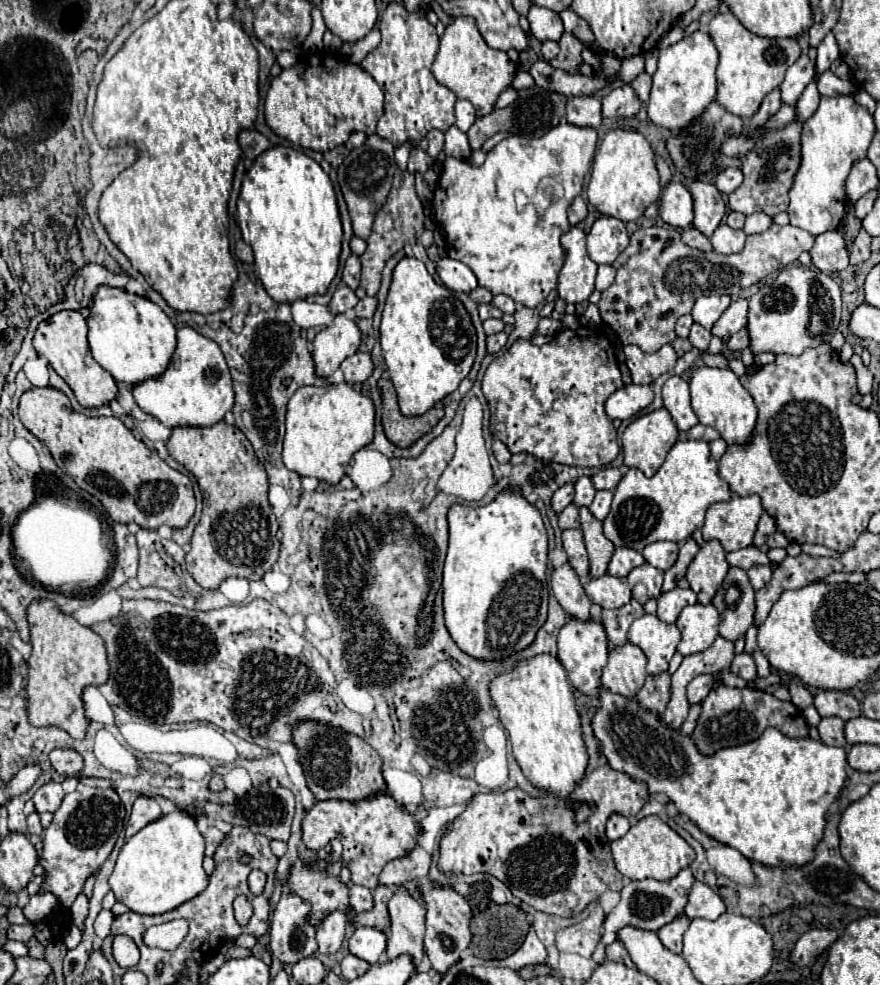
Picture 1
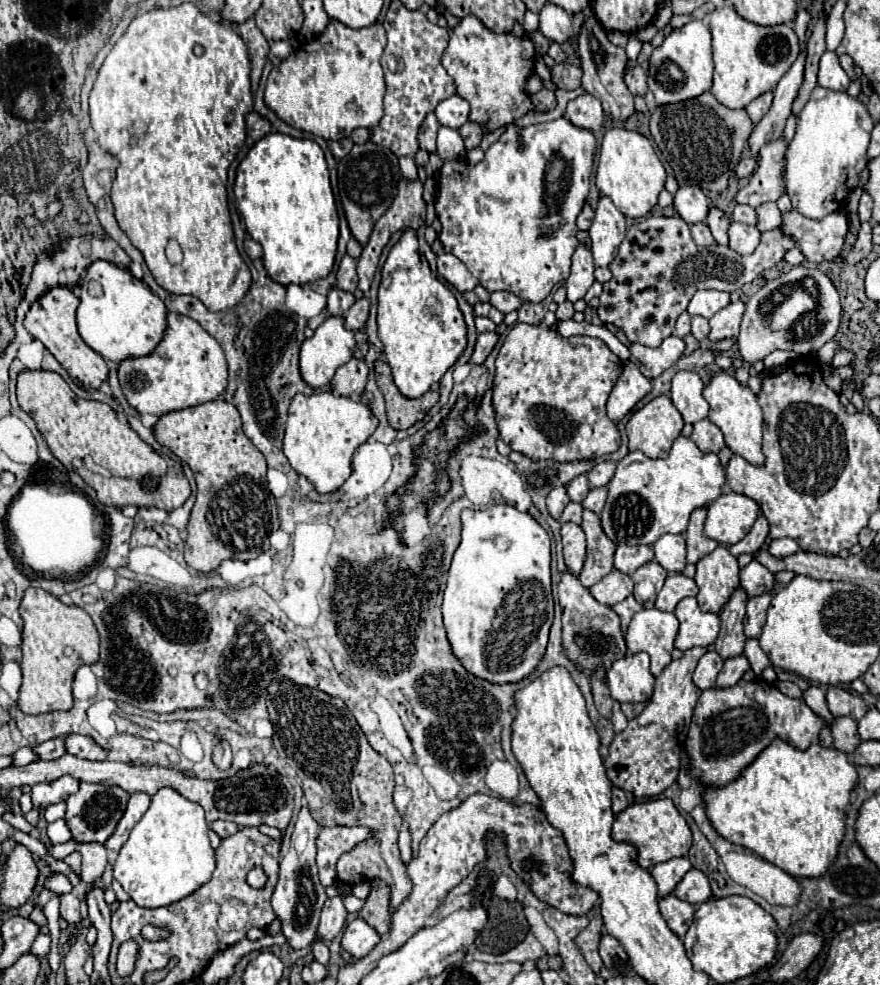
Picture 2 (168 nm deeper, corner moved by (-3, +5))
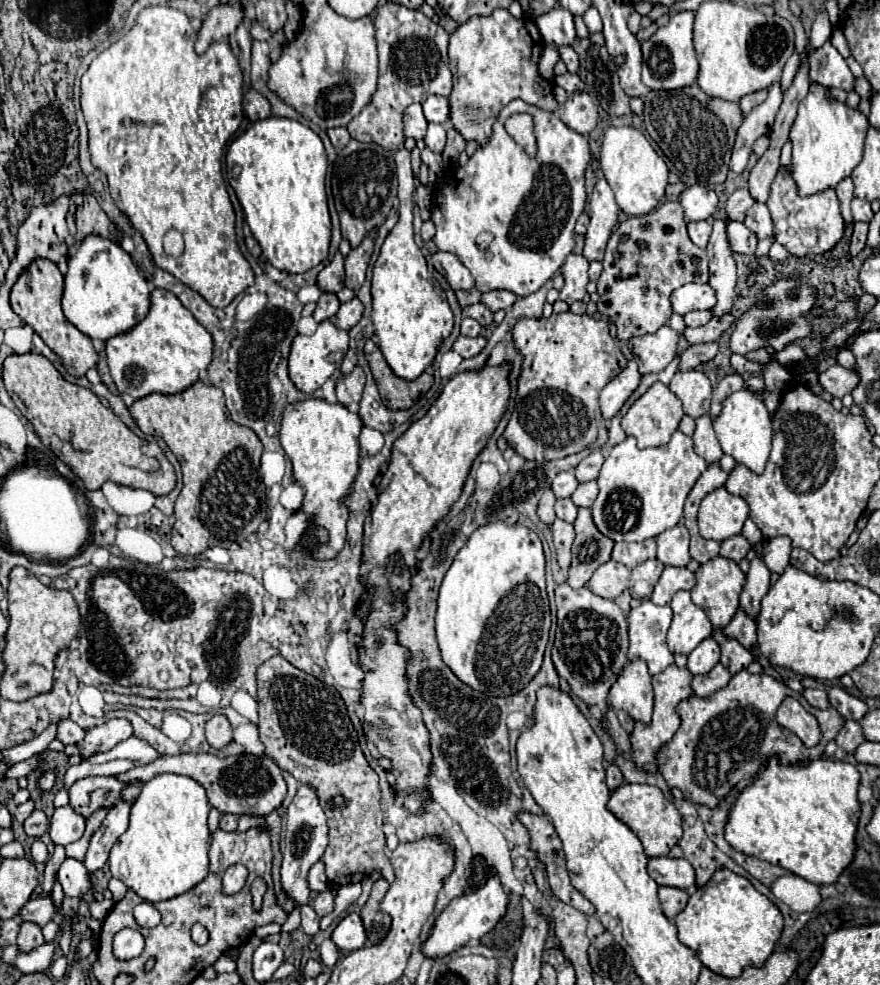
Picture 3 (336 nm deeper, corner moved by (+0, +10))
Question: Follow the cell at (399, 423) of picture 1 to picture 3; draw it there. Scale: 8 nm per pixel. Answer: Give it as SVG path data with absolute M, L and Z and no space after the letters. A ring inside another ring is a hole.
M372 338L366 340L364 354L366 354L370 370L374 374L374 380L378 384L382 402L388 408L392 408L392 410L406 410L406 408L410 408L416 402L416 398L420 394L424 394L434 382L430 372L422 372L422 376L418 376L416 380L402 380L402 378L394 376L392 368L384 360L380 348L376 346L376 342Z

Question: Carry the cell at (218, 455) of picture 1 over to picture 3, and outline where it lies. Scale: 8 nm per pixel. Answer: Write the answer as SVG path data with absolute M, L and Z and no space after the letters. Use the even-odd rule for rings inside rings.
M194 382L190 388L178 394L148 394L144 398L134 400L128 408L134 422L144 434L160 436L166 446L178 456L182 466L182 482L184 488L174 504L174 524L172 524L172 548L182 556L196 556L212 546L234 548L240 546L248 534L258 532L262 524L266 524L266 486L258 474L262 442L252 428L236 424L224 404L224 392L216 386L208 386L204 382Z

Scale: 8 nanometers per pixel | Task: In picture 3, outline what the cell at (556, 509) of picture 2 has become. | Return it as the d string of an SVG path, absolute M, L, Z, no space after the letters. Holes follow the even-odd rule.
M548 488L548 490L542 494L540 504L538 504L538 518L540 518L544 524L548 524L548 526L556 520L556 514L554 514L554 502L556 502L556 498L554 498L552 490Z

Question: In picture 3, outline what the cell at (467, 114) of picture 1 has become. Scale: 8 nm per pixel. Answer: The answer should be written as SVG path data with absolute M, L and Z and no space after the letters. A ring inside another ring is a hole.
M428 96L422 102L422 110L424 110L424 116L428 122L438 122L438 124L448 122L450 108L448 108L448 100L444 96Z

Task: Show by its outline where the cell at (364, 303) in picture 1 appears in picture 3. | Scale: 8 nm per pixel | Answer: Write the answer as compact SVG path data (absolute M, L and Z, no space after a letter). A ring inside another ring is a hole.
M352 298L350 302L342 304L338 314L334 316L334 324L336 328L342 328L342 330L350 330L352 326L356 326L356 322L360 320L362 316L362 302L358 298Z

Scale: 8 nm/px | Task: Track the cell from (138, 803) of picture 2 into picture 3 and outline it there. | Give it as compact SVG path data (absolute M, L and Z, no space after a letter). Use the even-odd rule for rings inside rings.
M120 800L118 804L114 804L114 808L110 808L102 826L92 834L90 846L84 858L84 864L90 872L100 870L108 862L112 846L116 844L120 834L124 834L128 828L128 814L130 814L130 804Z

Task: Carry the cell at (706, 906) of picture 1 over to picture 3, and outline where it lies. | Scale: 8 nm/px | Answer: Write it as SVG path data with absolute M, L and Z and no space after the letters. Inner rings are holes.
M668 856L650 858L648 860L648 874L660 886L674 886L674 888L686 890L696 884L694 868L684 858L668 858Z

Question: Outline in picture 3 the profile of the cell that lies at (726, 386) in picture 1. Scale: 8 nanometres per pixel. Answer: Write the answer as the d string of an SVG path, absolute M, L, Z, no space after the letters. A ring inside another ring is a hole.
M738 390L724 400L724 408L714 422L714 430L724 454L730 454L738 464L744 464L756 474L764 472L764 466L770 456L772 414L766 410L764 402L760 402L750 390Z

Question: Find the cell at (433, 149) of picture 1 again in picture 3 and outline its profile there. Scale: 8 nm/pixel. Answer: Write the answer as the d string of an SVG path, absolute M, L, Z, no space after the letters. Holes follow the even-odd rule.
M410 104L410 108L406 108L406 112L404 112L402 122L404 122L404 136L410 136L414 140L422 140L426 136L428 122L422 114L420 104Z

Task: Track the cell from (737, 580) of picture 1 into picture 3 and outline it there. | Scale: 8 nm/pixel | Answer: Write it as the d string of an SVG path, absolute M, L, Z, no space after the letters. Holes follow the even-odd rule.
M716 630L714 632L714 638L716 642L720 644L722 648L722 664L728 668L730 674L736 674L744 668L748 668L752 662L754 662L754 656L750 650L746 650L738 640L732 640L732 638L726 638L722 634L722 630Z

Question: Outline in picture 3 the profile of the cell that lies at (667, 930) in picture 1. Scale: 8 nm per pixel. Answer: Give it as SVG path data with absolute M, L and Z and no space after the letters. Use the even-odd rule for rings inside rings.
M660 886L658 888L658 898L662 904L662 910L666 914L668 920L674 920L676 914L686 906L688 902L688 892L682 888L668 888L668 886Z

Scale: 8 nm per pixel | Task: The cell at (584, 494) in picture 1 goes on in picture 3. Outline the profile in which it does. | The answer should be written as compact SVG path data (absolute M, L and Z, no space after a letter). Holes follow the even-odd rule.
M558 472L554 476L550 488L552 488L552 492L554 492L556 498L568 498L568 496L574 494L576 486L578 486L578 480L574 478L572 472Z

